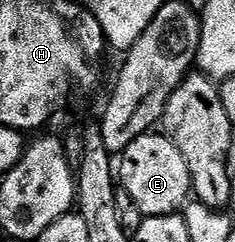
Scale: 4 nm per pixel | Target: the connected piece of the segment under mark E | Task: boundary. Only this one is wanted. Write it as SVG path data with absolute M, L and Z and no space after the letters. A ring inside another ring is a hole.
M164 133L140 135L125 151L120 152L119 183L139 205L142 216L172 215L180 212L190 202L193 182L183 161L183 153Z

